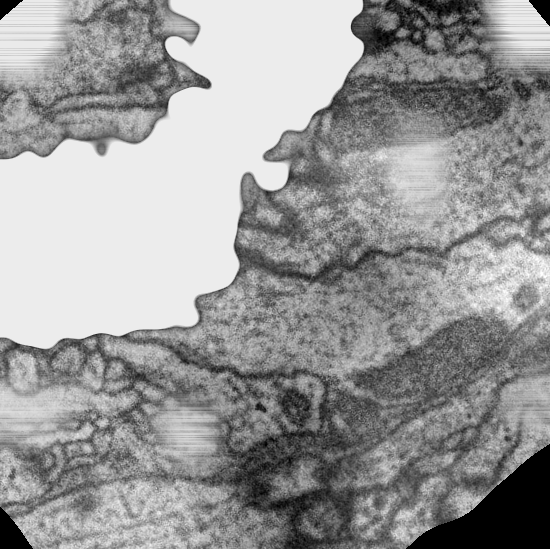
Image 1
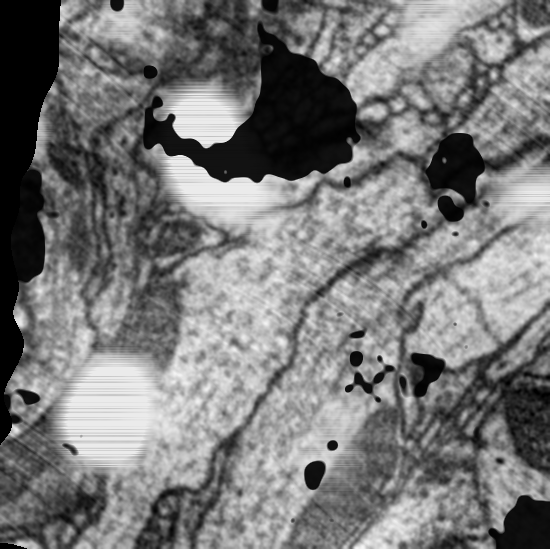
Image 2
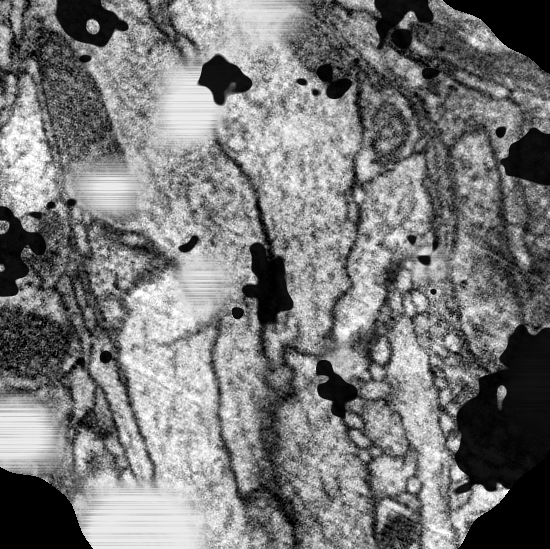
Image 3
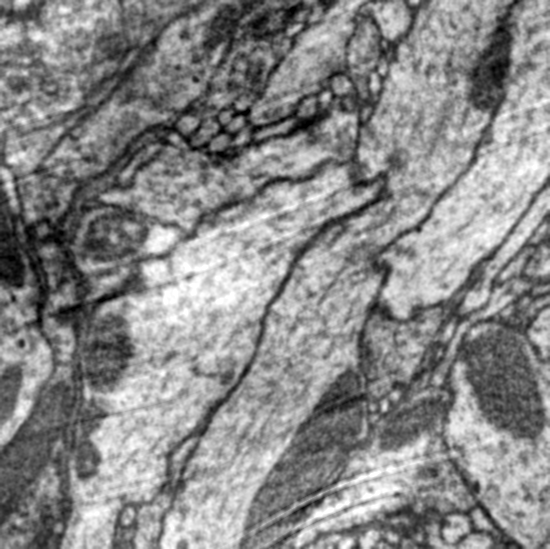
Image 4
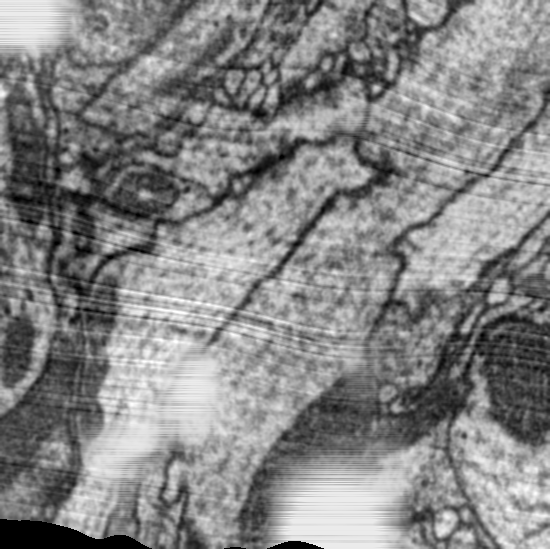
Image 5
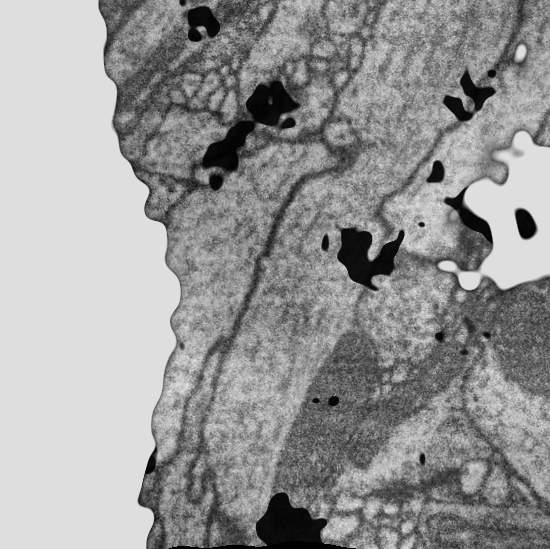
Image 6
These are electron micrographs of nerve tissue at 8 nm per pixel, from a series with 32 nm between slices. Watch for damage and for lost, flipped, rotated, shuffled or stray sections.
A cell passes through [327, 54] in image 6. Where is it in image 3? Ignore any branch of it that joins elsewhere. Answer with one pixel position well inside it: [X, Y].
[374, 389]

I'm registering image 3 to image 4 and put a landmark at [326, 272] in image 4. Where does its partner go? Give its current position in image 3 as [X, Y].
[239, 257]

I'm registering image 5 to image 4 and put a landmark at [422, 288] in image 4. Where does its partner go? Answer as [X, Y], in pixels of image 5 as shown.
[437, 285]

